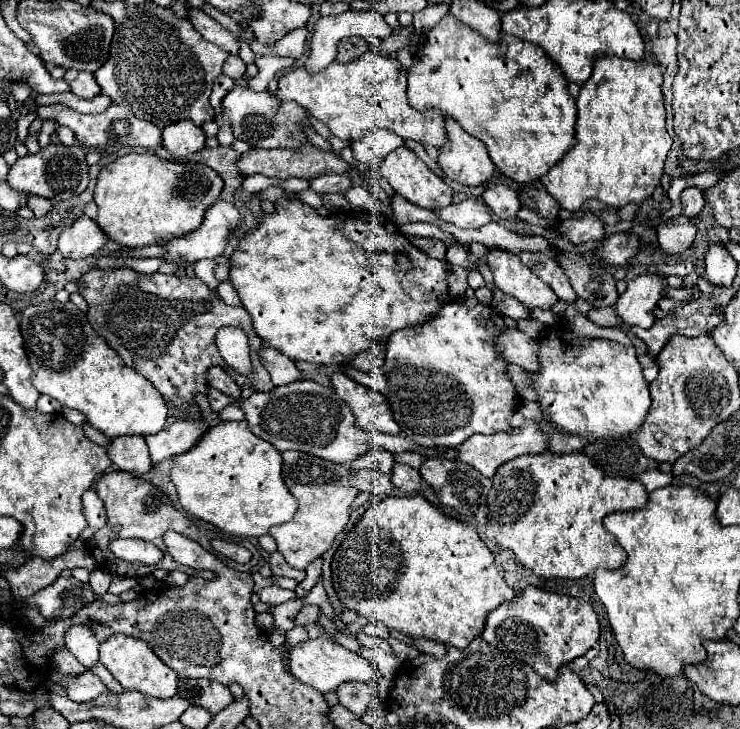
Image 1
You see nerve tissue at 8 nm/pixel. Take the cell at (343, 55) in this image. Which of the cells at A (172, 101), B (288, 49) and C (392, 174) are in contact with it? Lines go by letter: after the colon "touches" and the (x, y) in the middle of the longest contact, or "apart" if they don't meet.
A: apart
B: apart
C: apart

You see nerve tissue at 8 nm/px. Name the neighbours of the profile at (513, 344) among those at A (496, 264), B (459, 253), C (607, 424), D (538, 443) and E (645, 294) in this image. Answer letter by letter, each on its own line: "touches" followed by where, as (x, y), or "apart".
A: apart
B: apart
C: touches (538, 357)
D: apart
E: apart

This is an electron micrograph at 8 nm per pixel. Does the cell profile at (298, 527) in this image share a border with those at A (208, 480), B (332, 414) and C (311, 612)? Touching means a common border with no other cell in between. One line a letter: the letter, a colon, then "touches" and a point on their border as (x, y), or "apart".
A: touches (289, 492)
B: touches (315, 456)
C: apart

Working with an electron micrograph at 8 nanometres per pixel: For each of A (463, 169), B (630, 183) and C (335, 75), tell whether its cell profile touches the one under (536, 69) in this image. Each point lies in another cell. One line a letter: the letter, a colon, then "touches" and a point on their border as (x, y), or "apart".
A: touches (475, 138)
B: touches (572, 144)
C: touches (413, 106)

